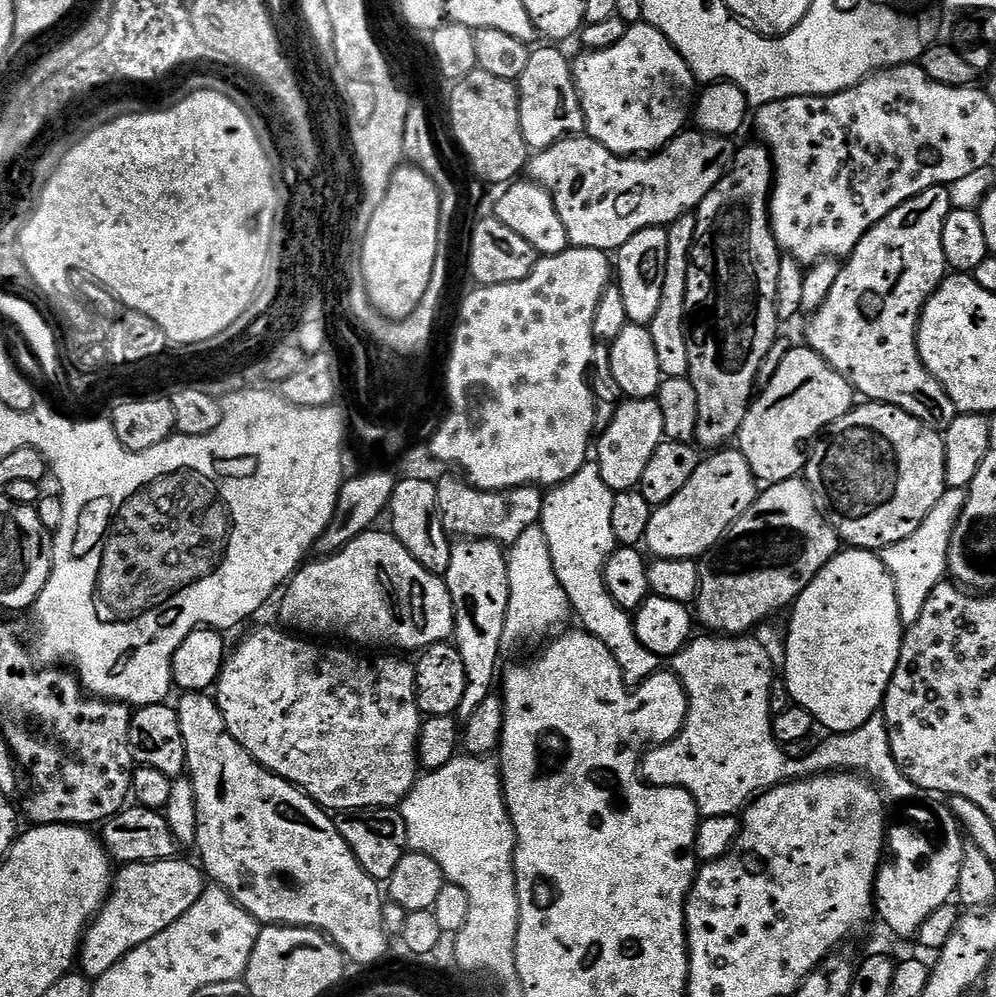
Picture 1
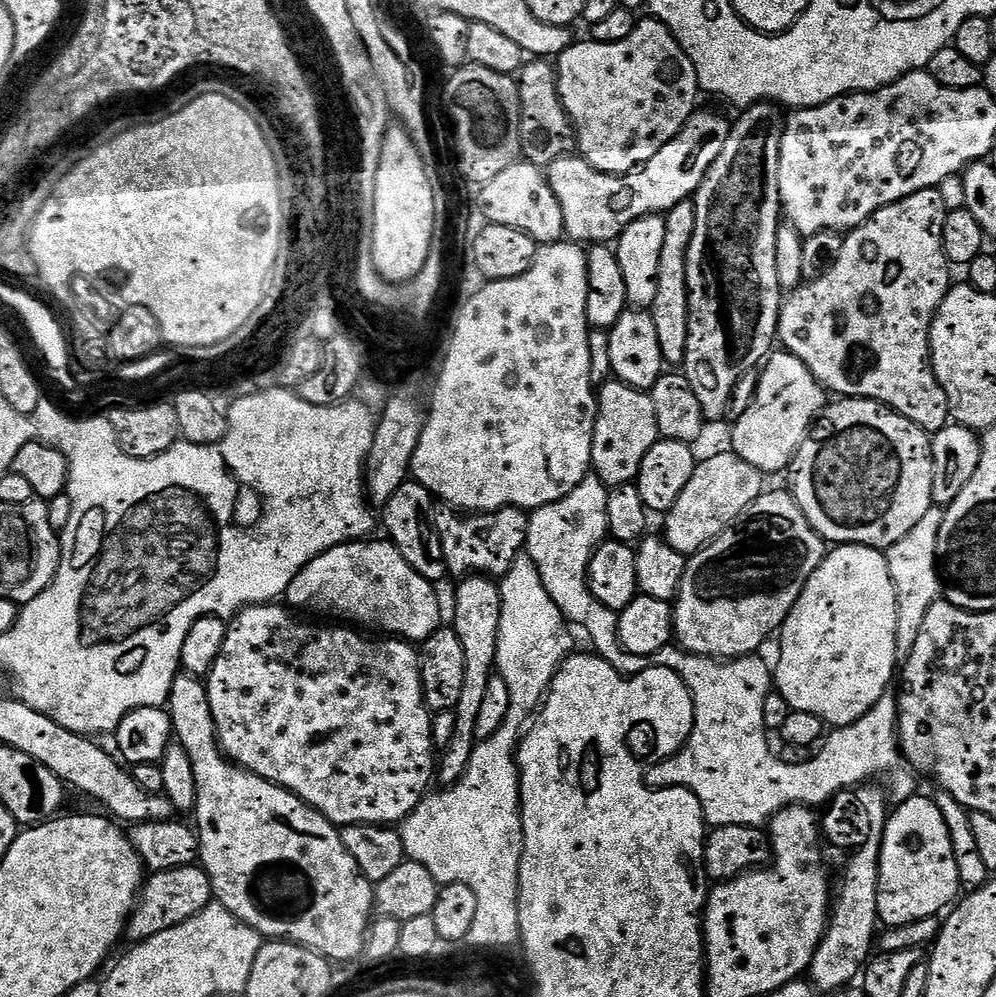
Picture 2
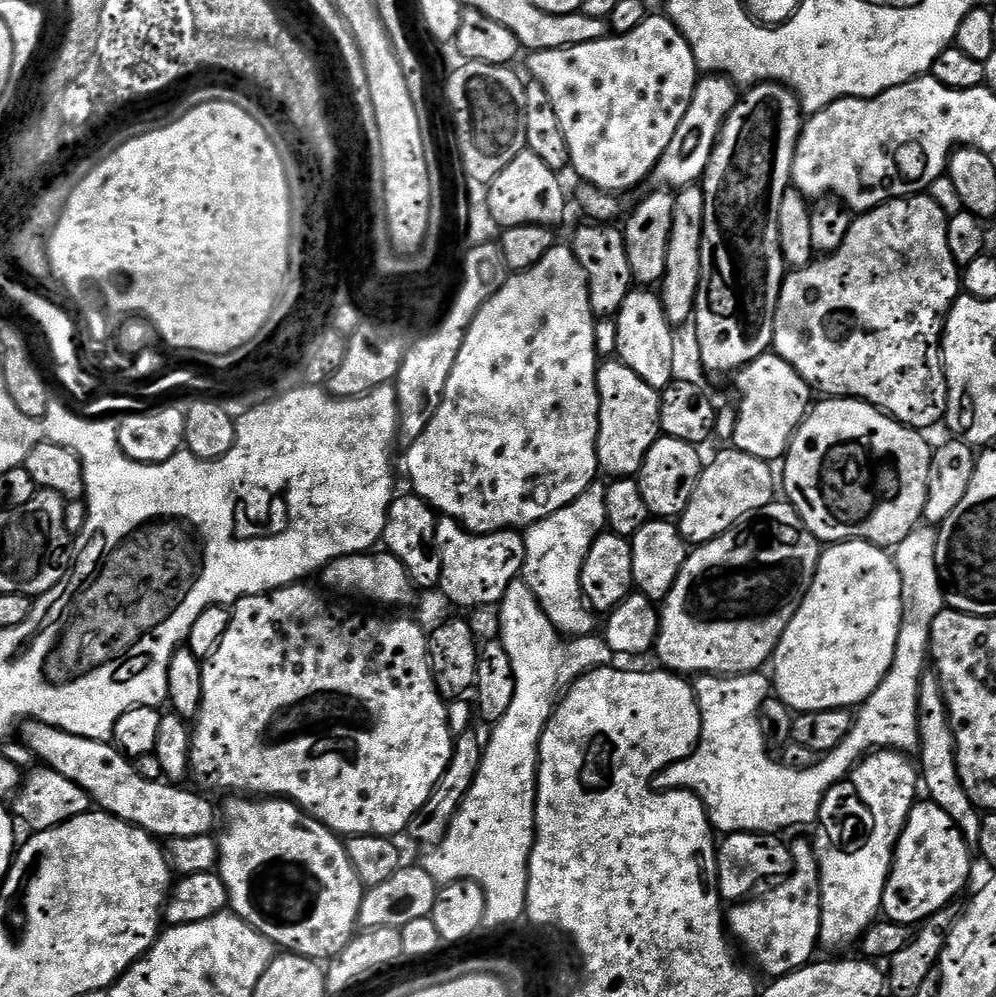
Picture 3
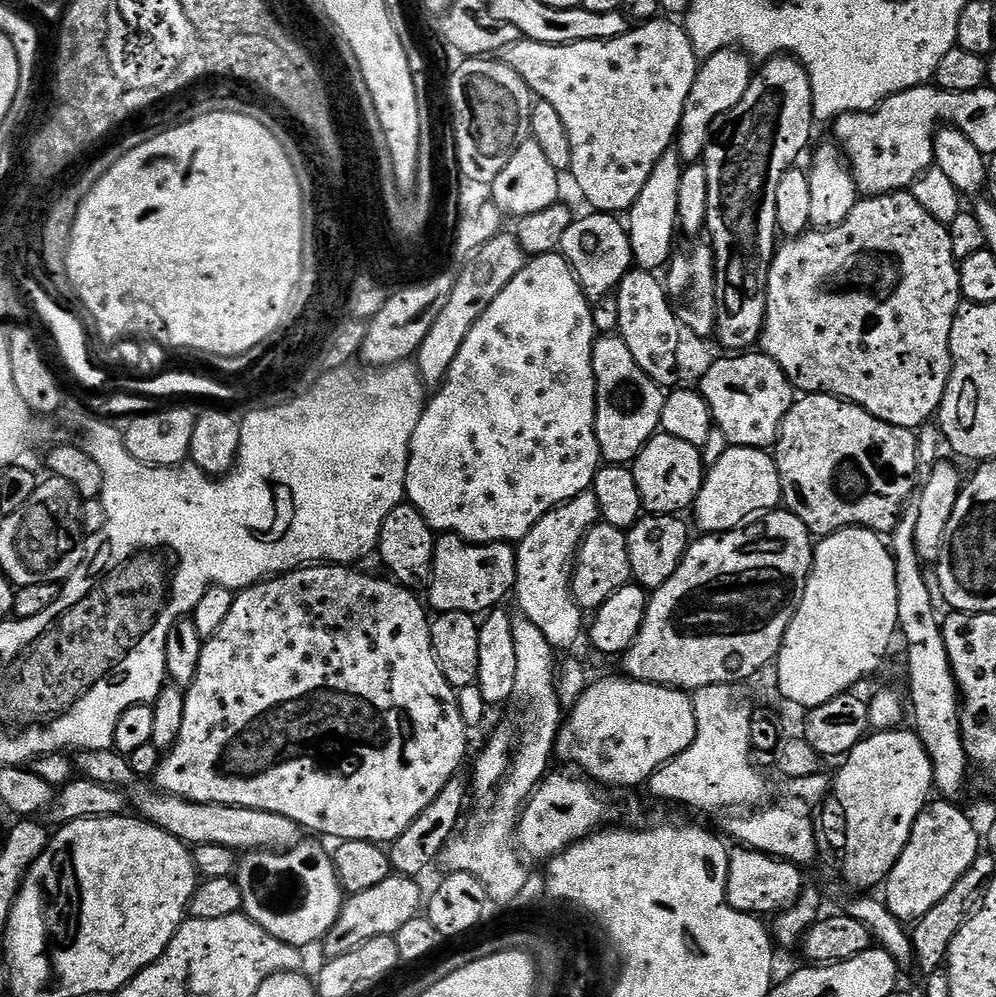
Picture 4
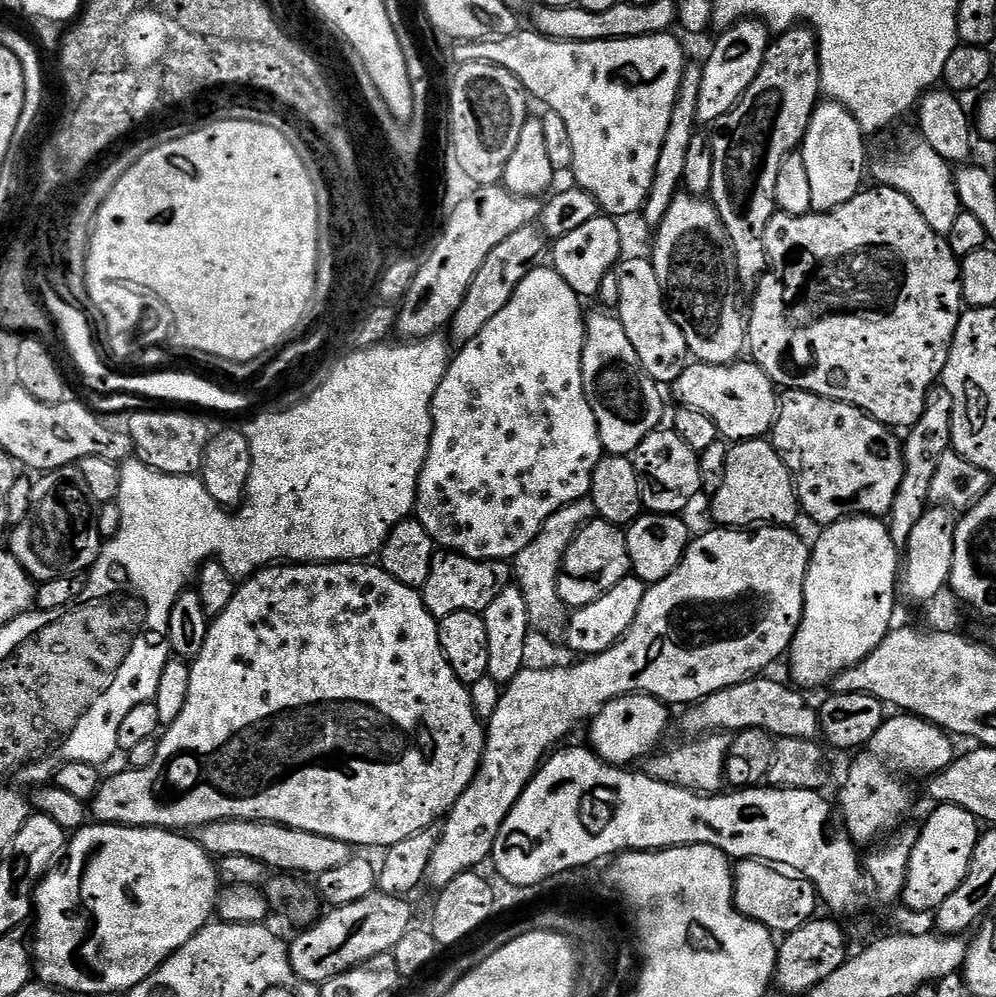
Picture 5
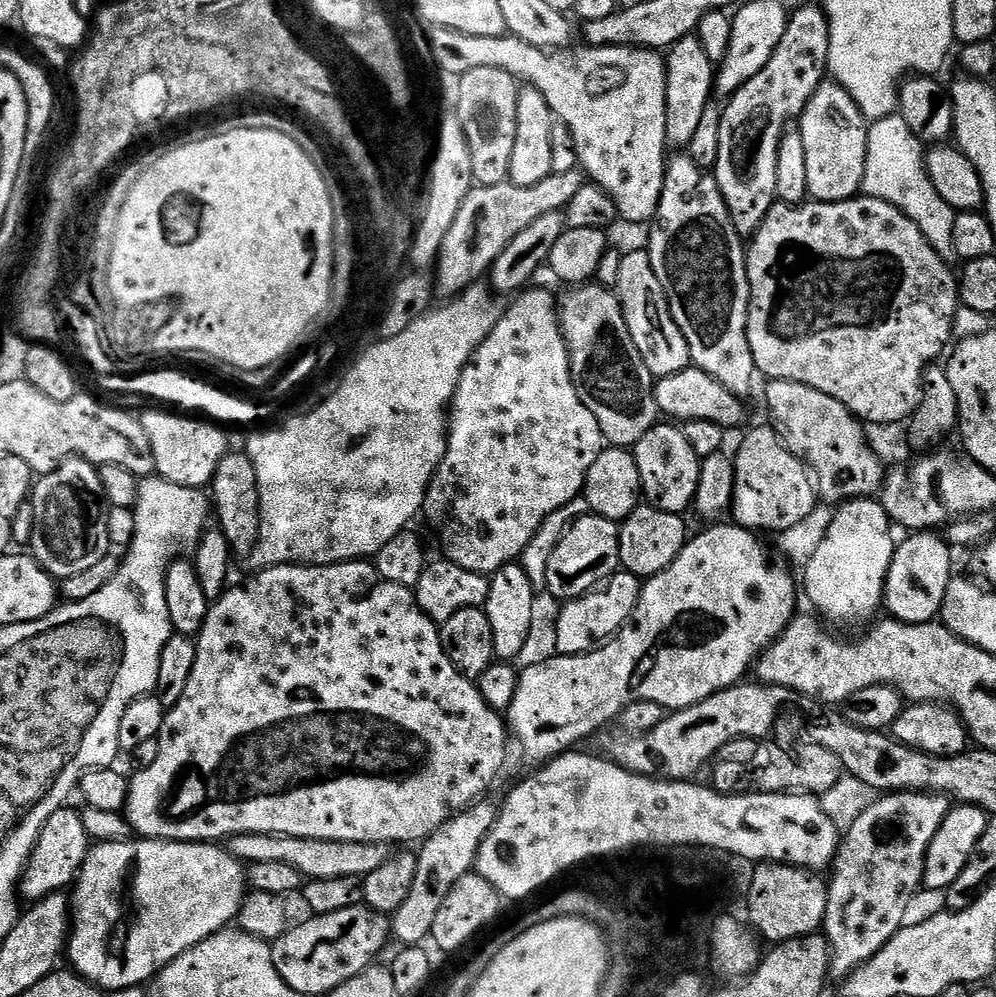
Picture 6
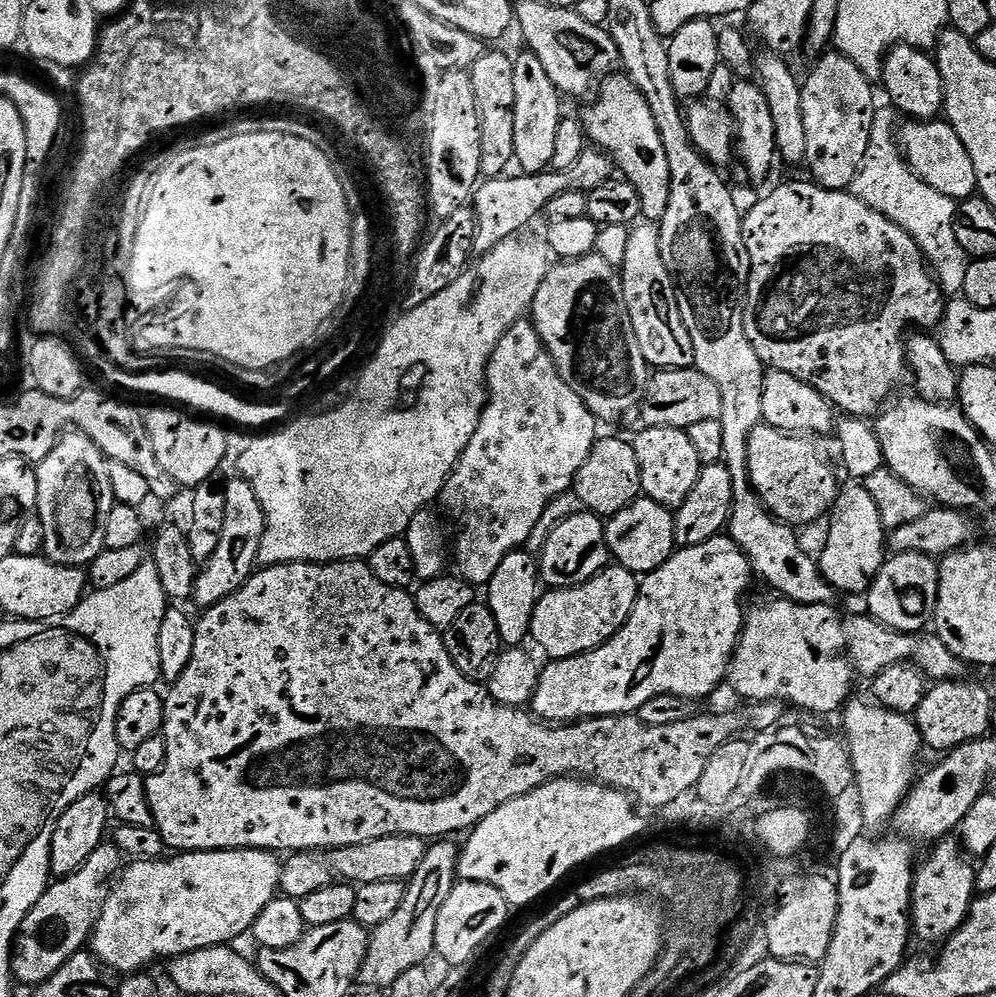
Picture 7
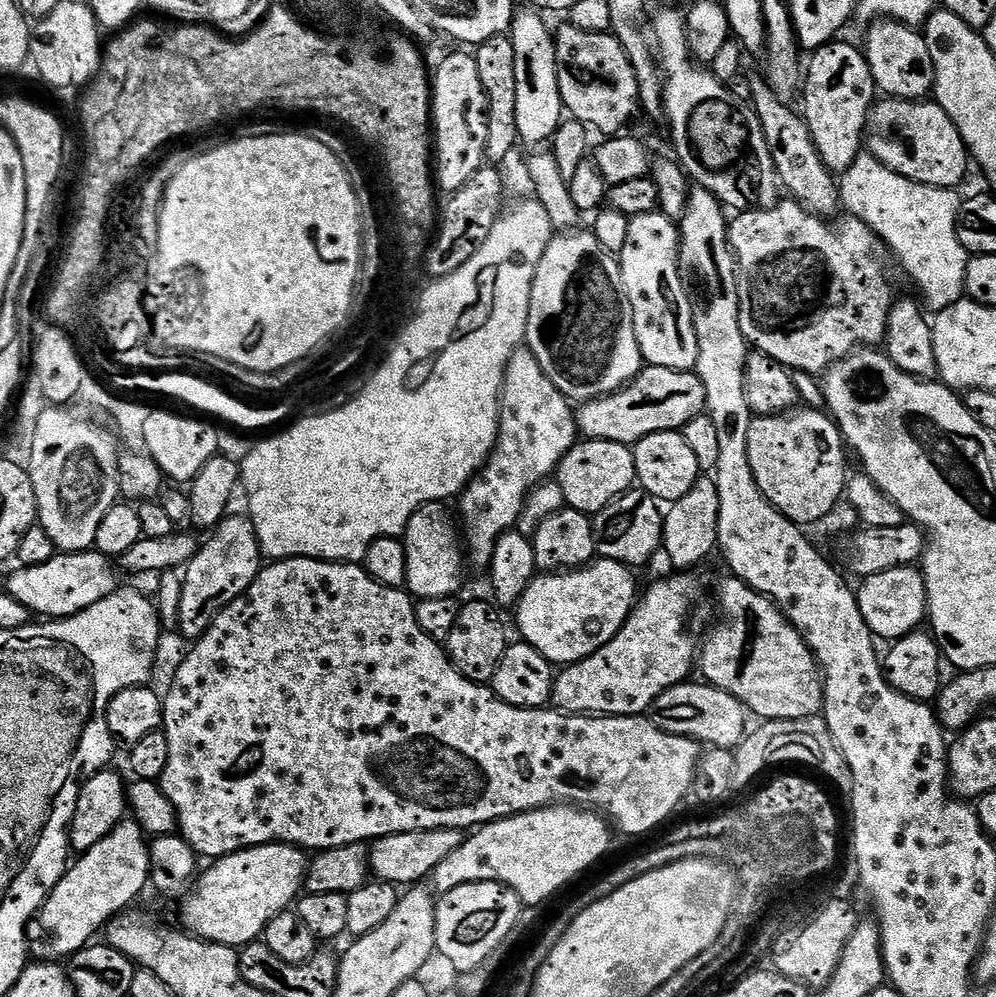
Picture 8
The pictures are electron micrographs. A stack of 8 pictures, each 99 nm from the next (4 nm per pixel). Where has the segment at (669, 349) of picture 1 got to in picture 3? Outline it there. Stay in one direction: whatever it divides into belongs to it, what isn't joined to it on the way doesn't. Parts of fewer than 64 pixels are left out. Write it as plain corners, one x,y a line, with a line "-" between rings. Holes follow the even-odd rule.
699,183
688,184
675,193
674,222
670,222
670,246
666,246
666,274
658,285
658,295
668,323
679,326
693,319
702,270
702,230
706,226
706,198

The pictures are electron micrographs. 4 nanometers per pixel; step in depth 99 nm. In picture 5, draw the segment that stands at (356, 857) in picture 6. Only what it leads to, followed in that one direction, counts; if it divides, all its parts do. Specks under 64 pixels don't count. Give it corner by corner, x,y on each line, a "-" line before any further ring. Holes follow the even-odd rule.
269,820
210,822
195,829
194,839
202,846
202,850
206,850
213,858
243,854
246,858
258,858
258,862
262,862
277,873
299,874
301,877
309,876
309,878
320,876
326,870
334,870
334,866
342,866
354,855
353,845
338,838
326,838
322,834
287,828
281,824
272,824

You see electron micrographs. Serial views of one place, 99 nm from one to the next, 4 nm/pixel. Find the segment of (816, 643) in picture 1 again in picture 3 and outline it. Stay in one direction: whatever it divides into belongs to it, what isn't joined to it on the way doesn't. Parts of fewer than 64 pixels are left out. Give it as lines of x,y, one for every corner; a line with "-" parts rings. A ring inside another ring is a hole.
842,540
839,544
827,545
820,553
820,561
816,567
812,585
808,587
804,601
798,606
790,626
786,626
786,634
782,634
782,638
776,647
776,653
772,655
770,680
774,685
775,695
779,696
780,701
796,714
813,712
814,710
834,710
835,708
852,710
863,704
866,698
870,698
870,694
874,694
874,690
878,690
882,678
886,678
886,674
894,662
894,650
898,646
898,630
900,629
903,613
902,578
896,569
895,559
885,549
874,546
865,540

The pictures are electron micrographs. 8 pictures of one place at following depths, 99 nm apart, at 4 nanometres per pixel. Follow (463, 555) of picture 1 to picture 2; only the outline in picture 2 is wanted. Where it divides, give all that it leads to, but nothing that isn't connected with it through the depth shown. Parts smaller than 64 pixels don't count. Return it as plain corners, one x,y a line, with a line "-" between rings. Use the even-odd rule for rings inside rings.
473,574
463,577
457,584
460,585
456,588
454,627
462,642
462,650
466,653
466,678
462,682
462,698
458,698
458,706
454,709
456,733
448,744
443,745
442,755
438,760
438,780
444,786
451,786
459,780
470,762
470,754
474,754
476,749
478,713
486,695
486,686
490,686
490,678
494,674
500,621
506,616
506,600
502,595
501,585
493,577

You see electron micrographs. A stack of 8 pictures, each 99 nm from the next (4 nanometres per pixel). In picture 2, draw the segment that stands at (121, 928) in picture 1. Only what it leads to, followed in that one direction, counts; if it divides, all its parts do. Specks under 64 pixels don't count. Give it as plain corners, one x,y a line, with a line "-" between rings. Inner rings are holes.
199,866
153,872
145,879
138,903
132,910
131,918
128,919
127,939
139,942
154,934
162,934
167,928
173,928
194,918
194,914
201,912
205,906
213,903
213,900
214,893
210,878

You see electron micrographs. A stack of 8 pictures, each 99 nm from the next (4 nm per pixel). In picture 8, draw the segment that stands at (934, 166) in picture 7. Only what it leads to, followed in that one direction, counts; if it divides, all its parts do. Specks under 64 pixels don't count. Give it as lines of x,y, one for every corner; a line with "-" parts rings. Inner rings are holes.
877,99
868,112
863,147
867,155
878,158
882,166
935,188
959,189
968,172
968,164
970,168
968,148
962,142
962,134
958,134
946,110
927,99

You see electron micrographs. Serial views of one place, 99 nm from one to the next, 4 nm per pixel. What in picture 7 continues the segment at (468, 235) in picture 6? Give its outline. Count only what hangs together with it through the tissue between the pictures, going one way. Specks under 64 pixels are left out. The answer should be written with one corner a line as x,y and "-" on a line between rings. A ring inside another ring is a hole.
595,146
582,150
578,162
570,166
570,170
561,172
529,172
527,174
505,174
488,178
477,187
474,193
474,211
476,213
476,234
474,236
473,253
492,252
504,240
513,239
531,220
536,220
547,209
548,203
558,194
567,192
583,192
585,194
598,190
608,180
613,179
614,165
606,152

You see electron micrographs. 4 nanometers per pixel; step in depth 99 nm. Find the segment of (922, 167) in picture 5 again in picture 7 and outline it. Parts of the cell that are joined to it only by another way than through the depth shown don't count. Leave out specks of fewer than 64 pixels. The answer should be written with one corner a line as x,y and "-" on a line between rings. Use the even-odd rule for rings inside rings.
877,107
874,126
870,130
870,146
866,146
866,158
862,158
860,172
854,178
850,191
866,202
866,206
878,210
878,214
890,218
890,222
902,226
902,230
914,238
936,277
936,283
940,285
940,291
945,297
956,298
964,291
970,263
970,257
962,246
958,246
958,238
954,235
957,201
946,198
946,194
938,194
934,186
926,186
922,178
912,173
898,143
901,124
902,116
896,108

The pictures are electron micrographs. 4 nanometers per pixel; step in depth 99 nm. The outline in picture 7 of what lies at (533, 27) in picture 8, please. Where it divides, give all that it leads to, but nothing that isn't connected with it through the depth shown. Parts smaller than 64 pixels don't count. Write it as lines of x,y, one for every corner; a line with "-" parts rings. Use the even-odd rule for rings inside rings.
527,50
521,51
522,54
518,55
514,60
514,154
516,155
515,163
520,164
519,171
521,173
527,174
529,172
546,172
552,167
552,159
554,158
554,145
556,140
556,135
558,135
558,126
562,119
562,113
560,113
560,100
562,101
561,93
557,92
554,82
550,82
550,74
546,74
546,70
542,66
542,62
538,62
538,58
533,52

